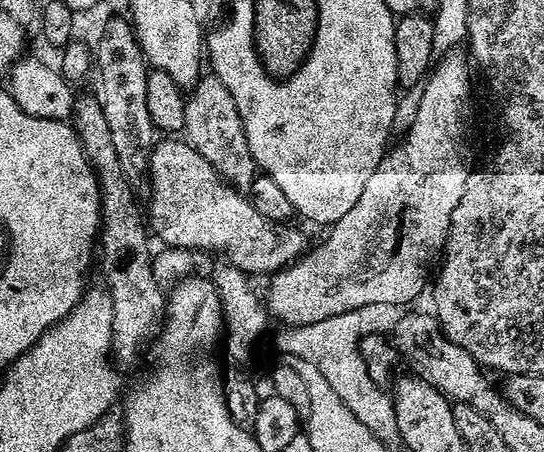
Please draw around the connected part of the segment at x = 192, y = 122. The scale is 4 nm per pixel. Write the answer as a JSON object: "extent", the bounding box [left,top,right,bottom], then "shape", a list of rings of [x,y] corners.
{"extent":[183,73,258,189],"shape":[[[211,73],[201,74],[196,86],[191,88],[184,105],[184,129],[183,138],[214,169],[227,181],[231,187],[237,189],[251,188],[256,180],[258,168],[250,149],[246,145],[246,133],[242,129],[242,119],[238,117],[238,107],[234,105],[234,99],[230,97],[230,91],[222,81]]]}

